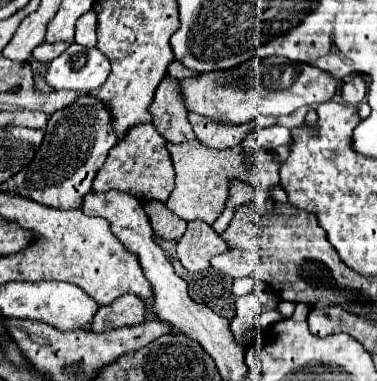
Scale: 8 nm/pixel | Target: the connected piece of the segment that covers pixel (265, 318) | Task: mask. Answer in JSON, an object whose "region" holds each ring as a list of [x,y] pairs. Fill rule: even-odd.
{"region":[[[274,308],[274,310],[266,310],[266,312],[260,314],[260,324],[262,324],[264,328],[268,328],[268,326],[280,322],[280,320],[284,320],[284,316],[280,316],[278,308]]]}

